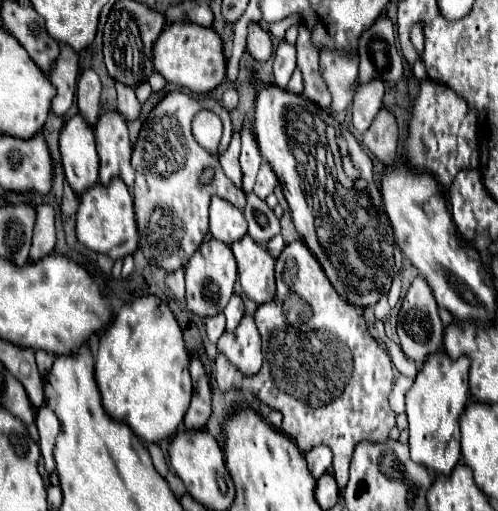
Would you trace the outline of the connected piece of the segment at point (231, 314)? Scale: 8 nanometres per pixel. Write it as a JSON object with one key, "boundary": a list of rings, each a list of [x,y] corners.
{"boundary":[[[232,295],[230,303],[224,309],[224,315],[226,315],[226,331],[234,331],[244,315],[244,303],[240,295]]]}

